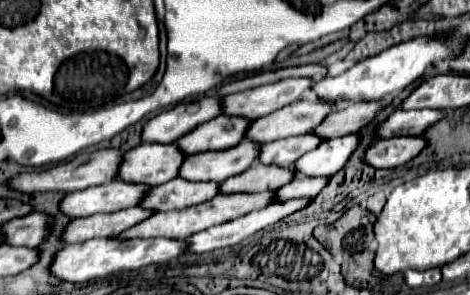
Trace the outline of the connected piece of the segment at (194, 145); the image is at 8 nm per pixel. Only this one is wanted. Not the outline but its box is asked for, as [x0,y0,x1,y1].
[176,115,250,155]

